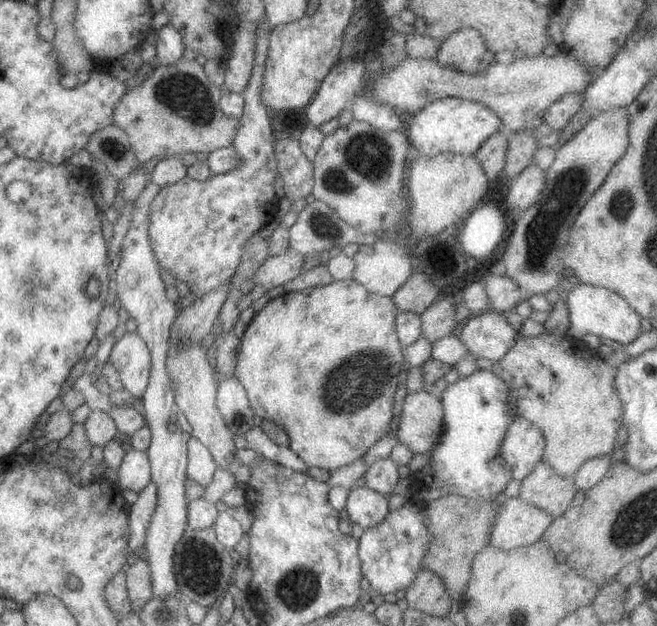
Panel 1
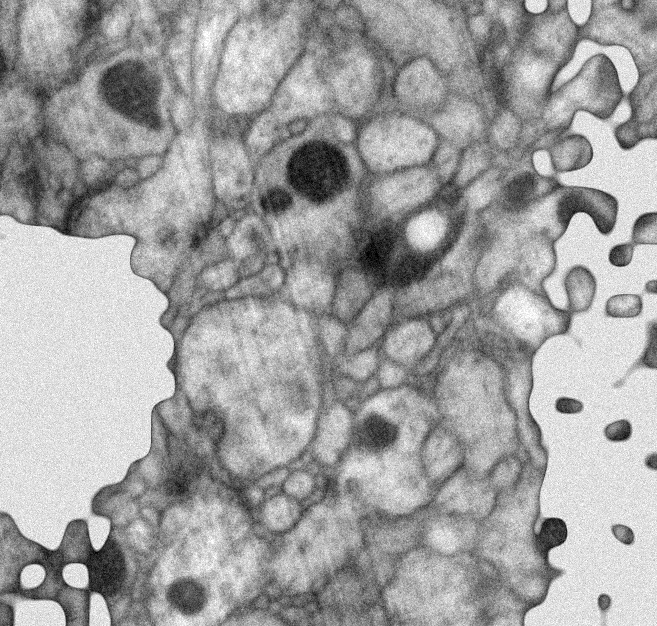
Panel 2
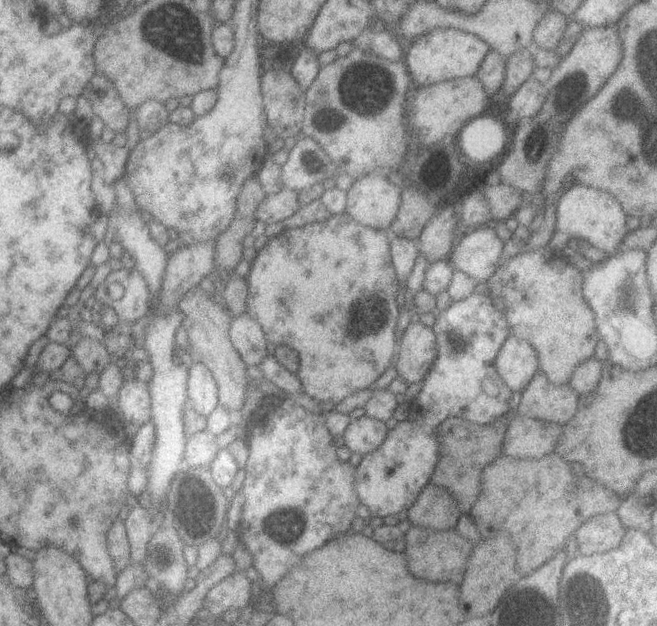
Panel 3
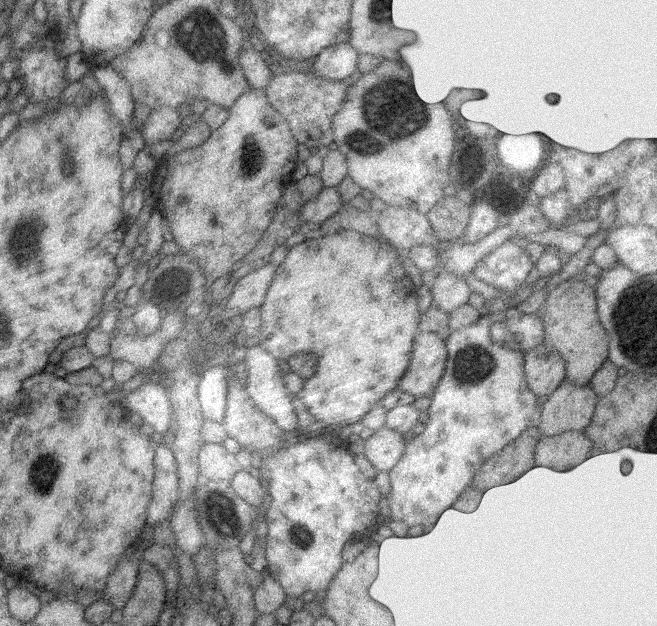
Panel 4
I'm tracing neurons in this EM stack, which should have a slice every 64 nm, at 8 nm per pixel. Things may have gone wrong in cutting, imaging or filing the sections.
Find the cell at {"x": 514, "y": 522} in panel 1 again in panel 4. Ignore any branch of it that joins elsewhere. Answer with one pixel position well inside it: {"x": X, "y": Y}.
{"x": 564, "y": 455}

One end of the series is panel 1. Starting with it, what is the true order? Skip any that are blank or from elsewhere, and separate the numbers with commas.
1, 3, 2, 4

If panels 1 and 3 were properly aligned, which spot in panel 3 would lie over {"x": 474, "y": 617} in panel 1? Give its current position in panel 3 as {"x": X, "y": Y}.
{"x": 481, "y": 532}

